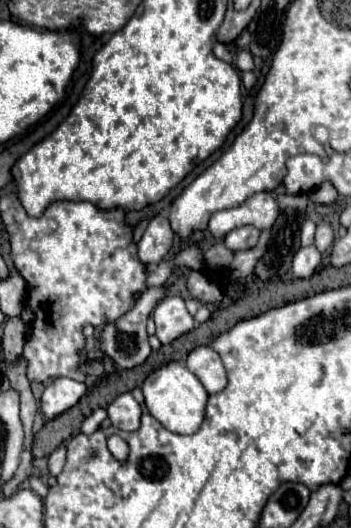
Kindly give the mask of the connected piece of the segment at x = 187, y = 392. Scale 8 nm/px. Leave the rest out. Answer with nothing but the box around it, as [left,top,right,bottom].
[141,362,207,434]

